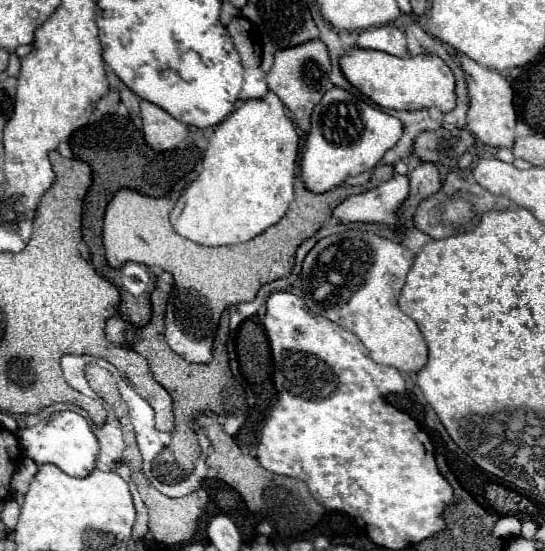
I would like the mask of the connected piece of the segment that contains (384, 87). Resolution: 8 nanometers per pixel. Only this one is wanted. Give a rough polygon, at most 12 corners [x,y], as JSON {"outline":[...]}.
{"outline":[[353,47],[343,75],[377,105],[457,107],[455,75],[431,53]]}

